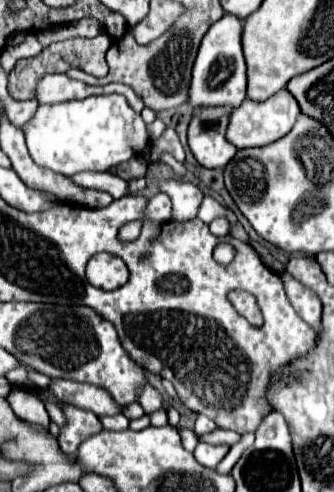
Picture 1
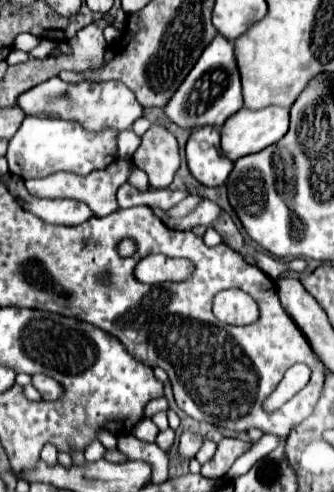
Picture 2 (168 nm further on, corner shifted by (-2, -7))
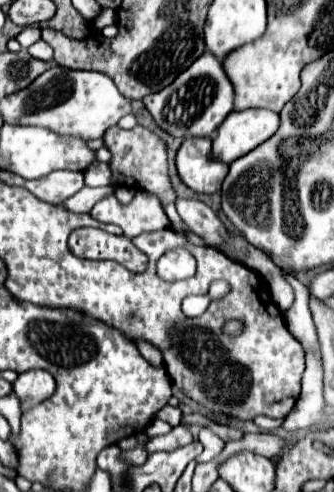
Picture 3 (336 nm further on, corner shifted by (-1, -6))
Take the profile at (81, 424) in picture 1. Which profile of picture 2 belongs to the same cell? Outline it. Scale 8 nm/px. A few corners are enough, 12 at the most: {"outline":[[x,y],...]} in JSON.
{"outline":[[98,440],[86,448],[88,462],[102,460],[104,448]]}

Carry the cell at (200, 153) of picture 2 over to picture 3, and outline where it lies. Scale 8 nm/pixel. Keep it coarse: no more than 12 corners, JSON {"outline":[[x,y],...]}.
{"outline":[[211,137],[185,139],[181,181],[215,193],[229,167],[211,157]]}

